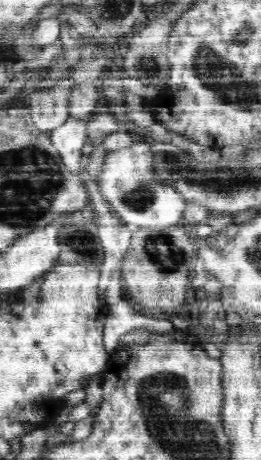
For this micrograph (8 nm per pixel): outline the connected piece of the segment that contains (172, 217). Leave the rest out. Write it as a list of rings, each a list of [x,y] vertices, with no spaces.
[[[135,143],[133,147],[107,153],[102,168],[103,175],[98,181],[99,188],[112,207],[118,212],[122,221],[132,228],[167,229],[173,225],[182,225],[183,209],[181,196],[171,188],[161,186],[153,178],[153,166],[147,143]]]

